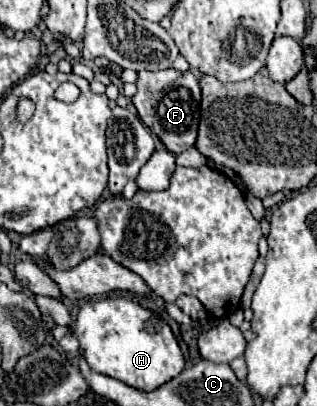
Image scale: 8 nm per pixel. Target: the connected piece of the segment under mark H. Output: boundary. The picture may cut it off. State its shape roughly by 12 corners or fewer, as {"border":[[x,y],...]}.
{"border":[[124,296],[88,300],[90,368],[154,390],[184,368],[170,326]]}

